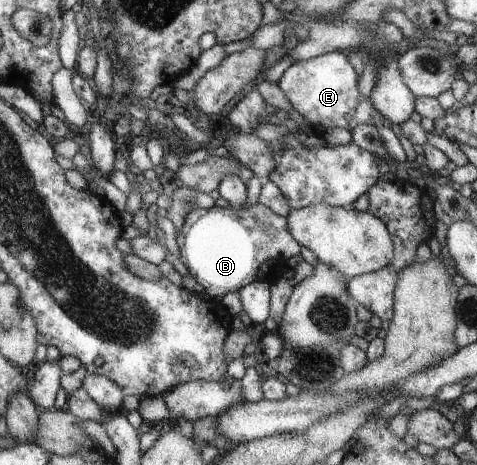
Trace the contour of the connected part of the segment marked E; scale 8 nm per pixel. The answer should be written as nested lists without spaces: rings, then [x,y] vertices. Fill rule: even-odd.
[[[342,51],[308,60],[298,60],[284,71],[283,76],[277,82],[294,110],[303,116],[308,124],[322,126],[325,130],[335,127],[344,128],[349,132],[360,124],[372,125],[377,129],[384,148],[393,159],[392,162],[401,164],[409,161],[415,166],[414,161],[404,153],[402,144],[398,141],[396,129],[390,128],[388,120],[384,122],[384,117],[377,111],[373,101],[362,96],[360,90],[356,88],[358,74]]]

